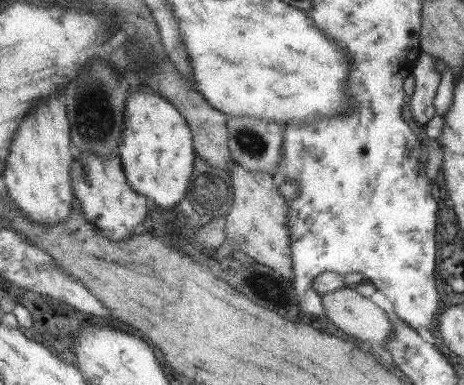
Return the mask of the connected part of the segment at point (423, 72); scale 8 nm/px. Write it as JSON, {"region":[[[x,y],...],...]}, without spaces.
{"region":[[[421,52],[412,69],[412,77],[414,93],[409,97],[408,108],[416,124],[424,127],[436,115],[433,100],[441,75],[435,69],[435,59]]]}

